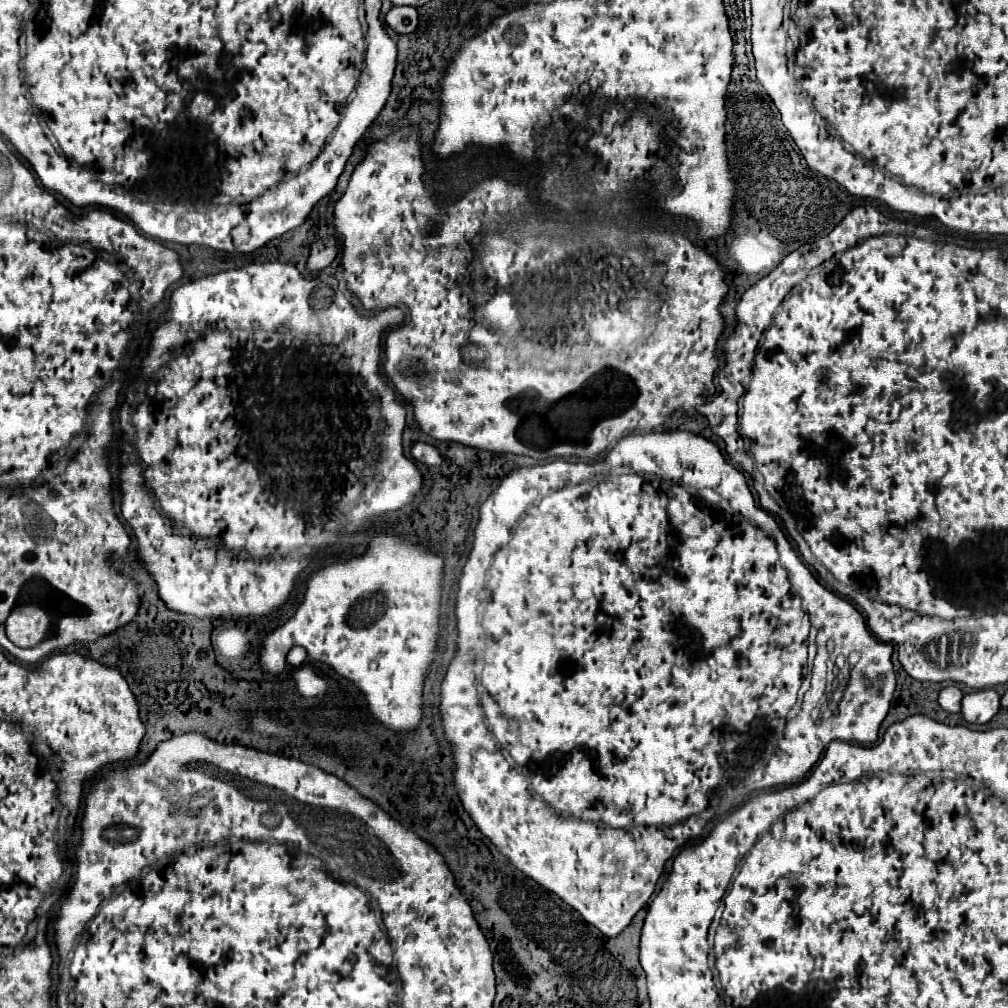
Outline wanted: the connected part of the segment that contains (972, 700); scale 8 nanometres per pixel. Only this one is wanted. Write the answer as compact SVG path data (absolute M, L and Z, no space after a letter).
M978 690L962 698L962 718L968 724L986 724L1000 710L1000 696L996 690Z

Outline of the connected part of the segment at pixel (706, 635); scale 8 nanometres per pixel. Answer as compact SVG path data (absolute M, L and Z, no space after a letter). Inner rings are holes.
M692 432L628 434L606 454L604 460L594 464L554 460L550 464L524 466L508 472L500 486L480 506L478 526L474 528L474 544L458 580L456 626L458 652L448 664L440 686L440 718L442 728L448 728L446 742L450 742L454 754L454 784L460 796L468 792L460 798L462 806L478 830L496 846L500 854L510 860L516 870L540 886L552 890L568 906L580 912L586 922L610 938L618 936L632 922L638 910L646 906L666 860L678 848L684 848L702 838L704 826L700 824L706 824L712 818L720 818L732 808L738 808L740 802L744 802L746 796L754 790L754 784L756 790L798 784L806 778L812 766L819 762L832 740L874 744L896 688L896 676L890 660L894 648L886 642L880 642L868 630L864 616L852 603L826 590L808 572L798 554L790 548L790 542L782 534L778 522L760 506L756 506L744 474L724 460L716 444ZM692 488L712 488L722 498L726 496L724 500L728 502L728 508L722 504L714 506L704 498L694 496ZM810 610L828 610L828 614L810 614ZM822 668L826 668L826 688L814 706L816 712L812 710L810 714L800 714L803 698L806 698L814 684L818 684L814 678L816 674L822 674ZM827 691L832 693L831 698L828 698ZM791 719L798 720L798 742L794 742L794 734L790 734L790 730L785 730ZM528 782L534 792L528 790Z

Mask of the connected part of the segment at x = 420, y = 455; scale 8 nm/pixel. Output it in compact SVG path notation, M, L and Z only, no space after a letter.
M416 442L414 446L412 446L412 456L418 460L418 462L422 462L422 464L428 464L428 466L438 466L438 464L442 464L442 454L438 452L438 448L436 446L432 446L432 444L426 444L426 442Z

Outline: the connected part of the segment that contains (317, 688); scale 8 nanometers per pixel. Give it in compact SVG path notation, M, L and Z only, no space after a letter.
M302 664L294 670L292 674L296 690L304 698L314 698L314 696L324 696L328 692L328 684L324 678L320 678L308 664Z

